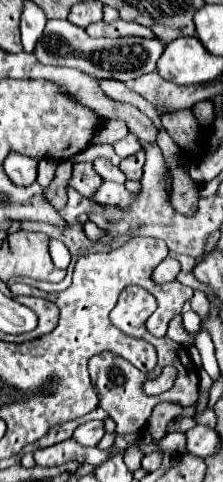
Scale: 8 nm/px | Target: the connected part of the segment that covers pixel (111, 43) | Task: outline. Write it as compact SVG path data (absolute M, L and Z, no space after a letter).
M47 20L45 32L41 34L41 40L37 40L37 48L33 50L41 64L69 66L93 78L115 78L123 82L153 72L161 52L163 44L157 38L89 38L83 28L71 24L69 20Z

